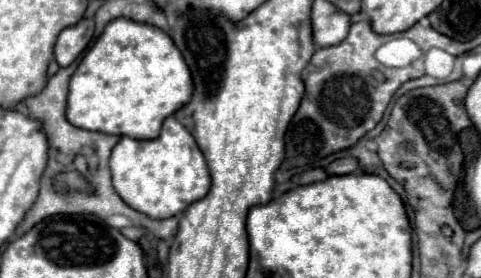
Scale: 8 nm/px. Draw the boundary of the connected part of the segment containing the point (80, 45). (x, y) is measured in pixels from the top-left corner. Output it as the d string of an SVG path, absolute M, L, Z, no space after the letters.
M84 18L76 26L70 26L60 32L56 46L54 46L54 60L60 68L70 66L90 44L94 36L94 20Z

